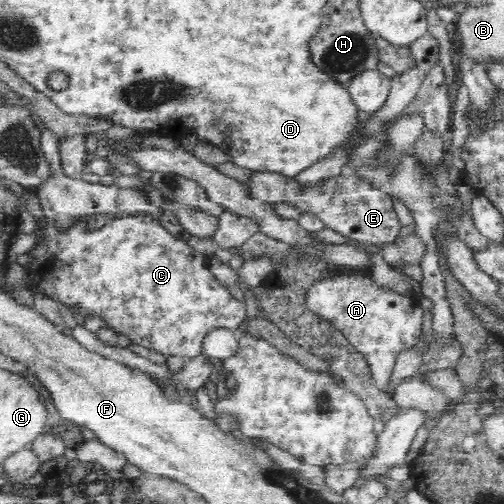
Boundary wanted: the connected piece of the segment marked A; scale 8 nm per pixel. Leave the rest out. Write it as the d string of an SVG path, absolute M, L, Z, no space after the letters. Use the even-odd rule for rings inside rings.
M366 273L329 278L326 284L312 286L308 290L307 306L334 325L368 362L373 384L383 395L390 392L390 378L397 356L415 346L420 340L423 326L423 310L419 304L395 292L380 290Z

